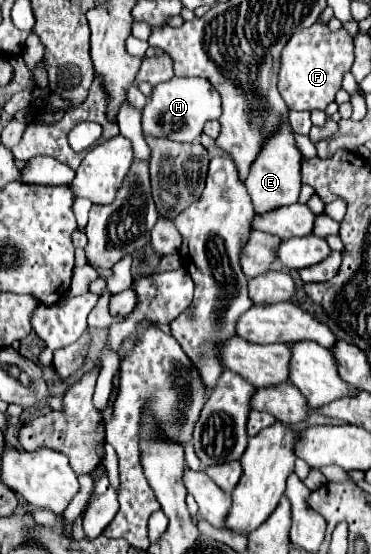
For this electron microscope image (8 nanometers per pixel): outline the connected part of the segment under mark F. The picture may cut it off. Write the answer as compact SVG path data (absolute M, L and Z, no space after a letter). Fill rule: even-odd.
M320 20L310 28L298 30L286 50L282 52L282 66L278 74L278 90L288 110L326 110L334 102L334 94L342 88L342 76L354 62L354 44L348 32L342 28L330 32Z

